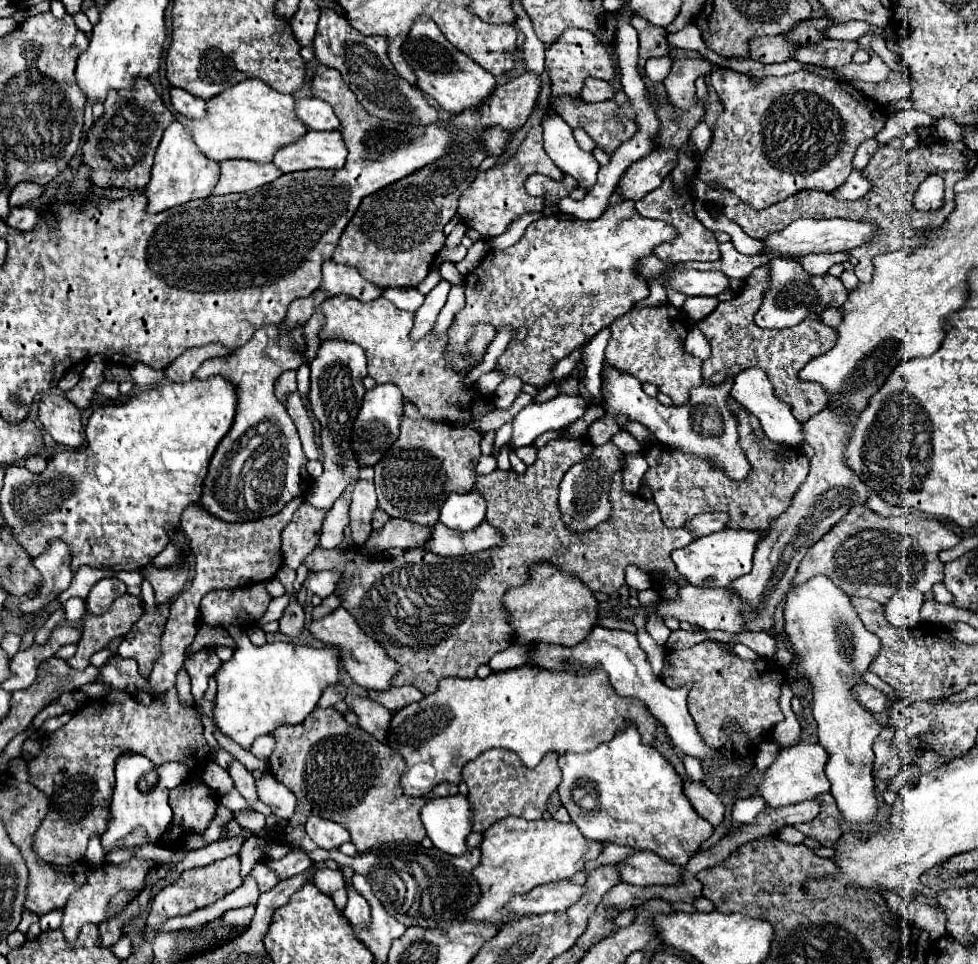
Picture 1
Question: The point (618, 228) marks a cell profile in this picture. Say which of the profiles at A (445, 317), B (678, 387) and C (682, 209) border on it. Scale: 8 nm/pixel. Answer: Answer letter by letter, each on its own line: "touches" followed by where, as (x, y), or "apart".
A: touches (460, 309)
B: touches (622, 315)
C: touches (658, 219)

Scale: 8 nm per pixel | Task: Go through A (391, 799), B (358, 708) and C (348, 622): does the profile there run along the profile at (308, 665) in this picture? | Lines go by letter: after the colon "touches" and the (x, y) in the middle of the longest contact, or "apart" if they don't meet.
A: touches (294, 724)
B: apart
C: touches (336, 647)

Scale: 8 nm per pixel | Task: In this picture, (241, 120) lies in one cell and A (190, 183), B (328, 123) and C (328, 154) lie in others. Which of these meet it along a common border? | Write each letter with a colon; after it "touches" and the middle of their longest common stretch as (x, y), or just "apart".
A: touches (195, 142)
B: touches (300, 118)
C: touches (288, 145)

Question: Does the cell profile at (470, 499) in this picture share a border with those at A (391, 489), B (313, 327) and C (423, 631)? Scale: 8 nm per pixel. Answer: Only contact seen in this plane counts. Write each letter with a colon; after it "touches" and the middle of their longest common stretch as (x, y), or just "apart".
A: touches (447, 496)
B: apart
C: touches (484, 498)

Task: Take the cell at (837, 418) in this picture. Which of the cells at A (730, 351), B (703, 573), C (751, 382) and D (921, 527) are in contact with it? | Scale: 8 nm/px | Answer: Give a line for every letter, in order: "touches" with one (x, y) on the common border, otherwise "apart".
A: touches (814, 415)
B: touches (752, 561)
C: touches (802, 432)
D: touches (820, 539)

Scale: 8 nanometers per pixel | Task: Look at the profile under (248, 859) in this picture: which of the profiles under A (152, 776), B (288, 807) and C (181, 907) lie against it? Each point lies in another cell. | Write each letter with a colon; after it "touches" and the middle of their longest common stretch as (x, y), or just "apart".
A: apart
B: apart
C: touches (239, 868)

